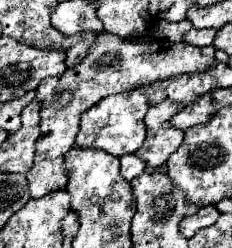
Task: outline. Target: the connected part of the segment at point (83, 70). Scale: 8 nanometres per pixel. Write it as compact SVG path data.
M98 34L94 44L90 46L86 58L68 68L60 78L46 78L36 94L42 102L40 110L40 138L36 140L36 156L34 166L26 174L32 198L42 198L42 194L50 194L52 190L64 190L68 184L68 176L64 174L64 154L74 146L76 134L80 130L80 116L96 106L102 98L118 92L128 92L134 88L150 86L152 82L172 78L176 74L200 72L214 62L212 46L196 48L184 42L166 42L156 40L152 46L144 46L144 42L128 42L116 38L116 34Z

